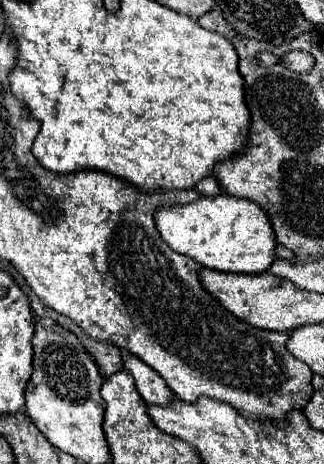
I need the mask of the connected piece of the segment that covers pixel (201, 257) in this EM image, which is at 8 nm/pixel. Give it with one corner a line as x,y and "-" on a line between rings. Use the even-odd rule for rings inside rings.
230,194
200,196
188,206
162,208
154,214
164,242
178,254
194,258
210,270
236,274
262,274
276,260
276,236
266,212
250,200

